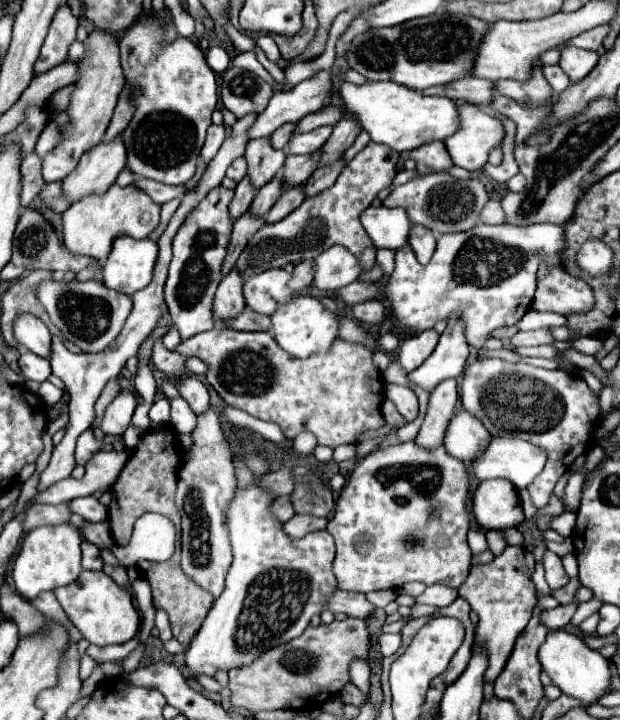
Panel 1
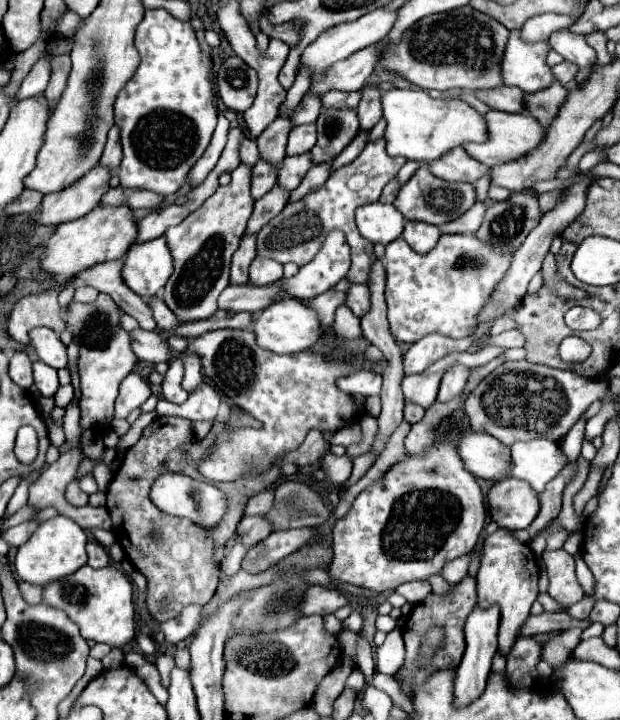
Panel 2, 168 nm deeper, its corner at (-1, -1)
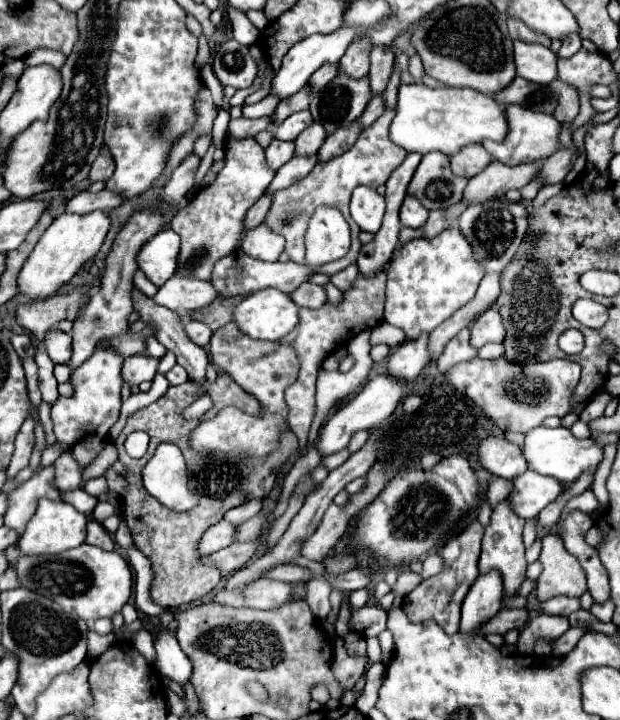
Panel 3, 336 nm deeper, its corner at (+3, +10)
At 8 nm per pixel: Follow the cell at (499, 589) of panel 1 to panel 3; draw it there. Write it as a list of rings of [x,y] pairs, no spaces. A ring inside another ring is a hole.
[[[502,500],[494,506],[490,524],[486,526],[486,534],[482,540],[482,554],[480,554],[480,562],[478,568],[484,574],[486,570],[498,570],[504,578],[504,592],[508,596],[514,596],[520,588],[520,584],[526,578],[526,560],[524,560],[524,544],[522,544],[522,530],[524,530],[526,520],[520,518],[508,500]]]

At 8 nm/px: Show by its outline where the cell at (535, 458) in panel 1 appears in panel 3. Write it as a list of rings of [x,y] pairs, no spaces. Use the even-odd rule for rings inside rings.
[[[538,426],[538,428],[530,430],[524,438],[522,450],[534,472],[540,472],[544,476],[556,476],[558,480],[566,480],[566,484],[574,482],[584,472],[594,474],[598,470],[598,464],[604,458],[604,450],[598,442],[594,442],[592,438],[580,440],[568,428],[562,428],[562,426],[558,426],[558,428]]]

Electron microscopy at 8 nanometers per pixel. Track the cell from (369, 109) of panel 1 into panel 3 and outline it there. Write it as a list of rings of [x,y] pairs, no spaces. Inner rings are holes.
[[[402,84],[398,92],[396,116],[390,124],[390,140],[408,152],[428,154],[440,150],[448,156],[460,152],[468,144],[482,140],[502,142],[508,134],[506,110],[494,96],[472,88],[428,88],[426,84]]]

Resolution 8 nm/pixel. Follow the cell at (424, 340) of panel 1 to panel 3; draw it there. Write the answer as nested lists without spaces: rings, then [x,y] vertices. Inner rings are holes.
[[[428,334],[420,336],[420,340],[406,340],[404,344],[400,344],[388,356],[388,374],[392,378],[402,380],[402,382],[414,382],[422,374],[422,370],[424,370],[426,364],[428,364]]]

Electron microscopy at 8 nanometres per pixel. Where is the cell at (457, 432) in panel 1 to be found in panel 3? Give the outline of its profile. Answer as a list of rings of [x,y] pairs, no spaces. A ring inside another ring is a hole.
[[[496,436],[480,442],[478,458],[488,472],[492,472],[494,476],[502,476],[506,480],[514,480],[516,476],[528,470],[528,462],[522,450],[516,444]]]

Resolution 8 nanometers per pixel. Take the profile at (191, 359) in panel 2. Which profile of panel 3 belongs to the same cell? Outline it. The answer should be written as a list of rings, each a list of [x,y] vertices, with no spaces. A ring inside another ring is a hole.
[[[186,320],[184,326],[186,326],[186,332],[188,332],[188,338],[190,338],[194,344],[198,344],[198,346],[202,346],[202,348],[208,346],[210,336],[212,336],[212,330],[210,330],[210,326],[208,326],[206,322]]]

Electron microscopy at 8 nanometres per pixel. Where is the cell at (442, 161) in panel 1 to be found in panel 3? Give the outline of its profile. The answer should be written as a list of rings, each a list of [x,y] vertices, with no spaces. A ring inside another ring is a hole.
[[[470,144],[462,152],[454,154],[452,160],[450,160],[450,164],[452,164],[452,172],[456,176],[472,178],[478,172],[482,172],[492,160],[494,160],[492,154],[488,154],[482,144]]]

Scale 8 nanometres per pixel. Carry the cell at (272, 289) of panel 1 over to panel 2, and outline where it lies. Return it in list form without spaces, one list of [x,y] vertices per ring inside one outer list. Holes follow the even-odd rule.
[[[256,257],[250,265],[250,281],[254,285],[270,285],[282,277],[282,265],[272,259]]]

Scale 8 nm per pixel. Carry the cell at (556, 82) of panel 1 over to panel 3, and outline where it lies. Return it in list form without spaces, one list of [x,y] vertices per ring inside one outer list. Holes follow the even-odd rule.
[[[570,34],[570,36],[564,38],[558,56],[560,56],[560,58],[570,58],[570,56],[574,56],[580,48],[582,48],[582,38],[580,38],[578,34]]]

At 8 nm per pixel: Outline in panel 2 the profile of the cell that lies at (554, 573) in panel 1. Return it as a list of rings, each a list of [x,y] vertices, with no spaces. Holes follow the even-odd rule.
[[[564,549],[558,551],[544,551],[542,559],[546,563],[548,569],[548,579],[550,579],[550,587],[548,593],[562,605],[570,607],[572,603],[576,603],[578,599],[584,597],[584,591],[580,587],[580,583],[576,581],[576,573],[574,573],[574,557],[570,553],[566,553]]]

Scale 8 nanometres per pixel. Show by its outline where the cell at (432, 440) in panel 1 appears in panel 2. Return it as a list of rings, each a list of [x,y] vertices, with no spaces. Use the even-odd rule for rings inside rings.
[[[460,365],[450,367],[442,377],[438,401],[452,401],[454,397],[458,397],[468,381],[468,375],[470,375],[470,369],[466,369],[466,367],[460,367]]]

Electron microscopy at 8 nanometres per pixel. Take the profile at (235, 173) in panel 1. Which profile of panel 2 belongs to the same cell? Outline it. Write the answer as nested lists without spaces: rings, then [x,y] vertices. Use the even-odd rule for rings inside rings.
[[[244,139],[240,143],[240,161],[248,167],[252,167],[258,161],[258,149],[256,149],[256,143],[252,139]]]

